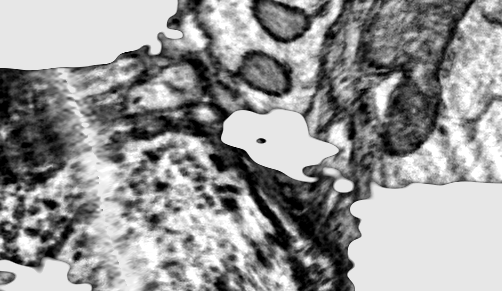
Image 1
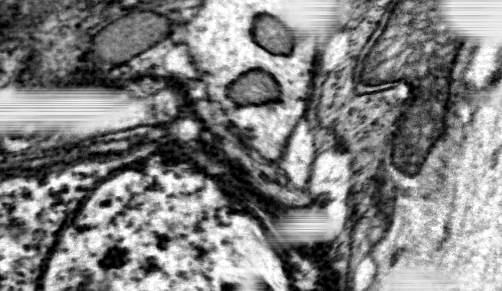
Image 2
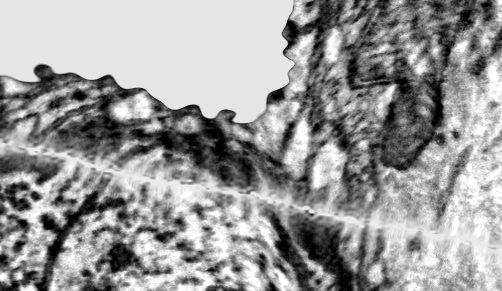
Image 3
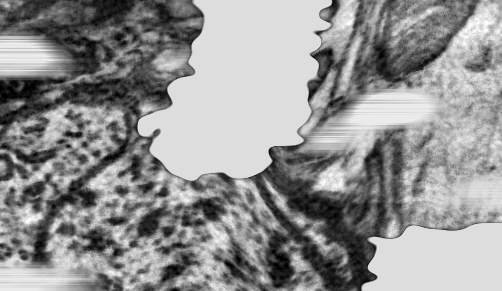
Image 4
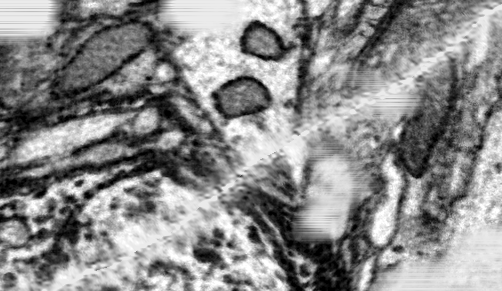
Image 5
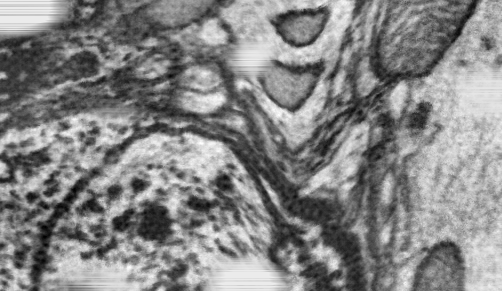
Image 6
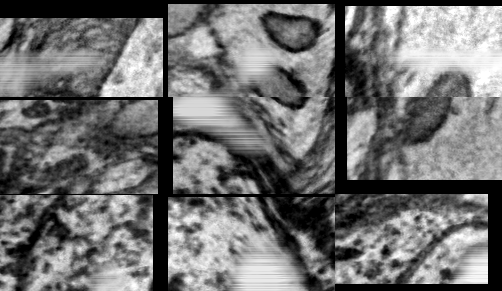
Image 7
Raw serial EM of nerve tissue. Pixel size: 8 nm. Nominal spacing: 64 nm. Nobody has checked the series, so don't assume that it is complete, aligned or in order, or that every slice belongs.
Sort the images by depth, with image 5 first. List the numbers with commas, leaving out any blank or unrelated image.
5, 2, 3, 1, 7, 6, 4

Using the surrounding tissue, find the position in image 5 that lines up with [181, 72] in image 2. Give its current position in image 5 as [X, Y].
[175, 76]

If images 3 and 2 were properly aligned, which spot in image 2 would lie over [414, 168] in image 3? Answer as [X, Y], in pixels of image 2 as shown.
[422, 170]

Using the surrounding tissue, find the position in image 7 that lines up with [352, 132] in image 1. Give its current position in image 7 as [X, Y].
[367, 127]

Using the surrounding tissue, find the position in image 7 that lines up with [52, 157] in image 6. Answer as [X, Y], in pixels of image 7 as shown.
[372, 246]

